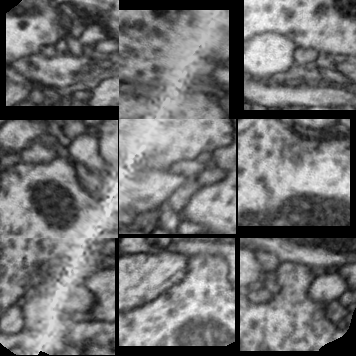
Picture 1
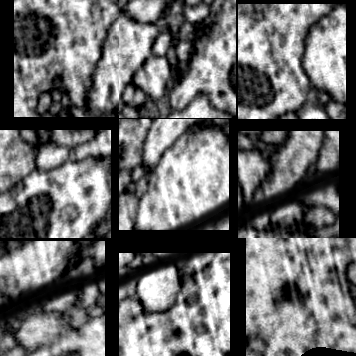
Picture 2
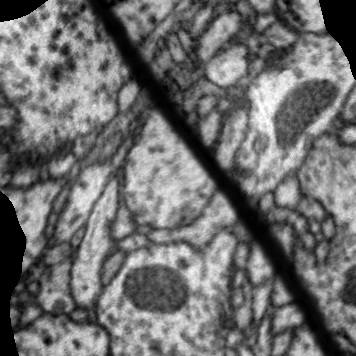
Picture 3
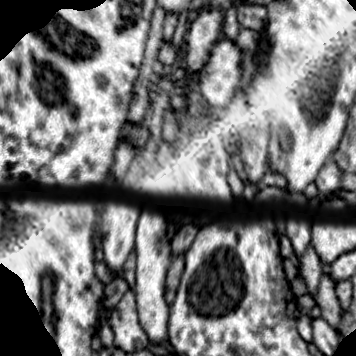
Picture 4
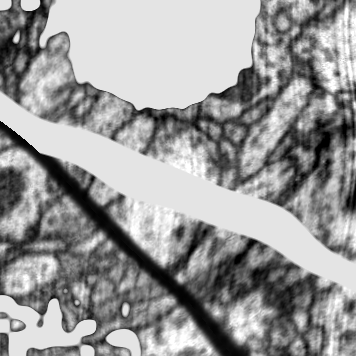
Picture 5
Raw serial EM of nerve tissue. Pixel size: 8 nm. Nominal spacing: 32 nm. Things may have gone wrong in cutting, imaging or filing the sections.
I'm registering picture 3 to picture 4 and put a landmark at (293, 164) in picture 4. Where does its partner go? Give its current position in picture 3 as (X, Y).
(260, 165)

